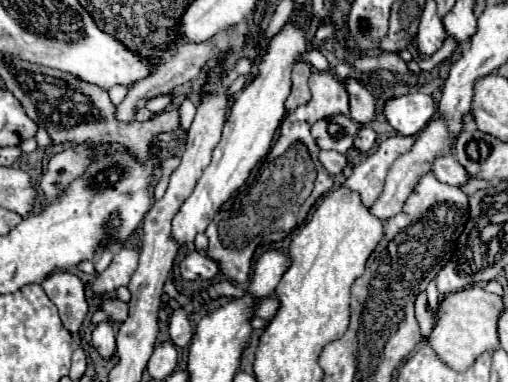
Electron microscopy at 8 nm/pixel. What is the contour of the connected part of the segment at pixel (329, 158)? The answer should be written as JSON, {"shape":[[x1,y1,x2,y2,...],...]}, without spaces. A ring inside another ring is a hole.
{"shape":[[320,150,318,152,318,160,322,162,322,166,328,170,328,174,338,174,348,166,348,160,344,154,340,152,332,152,332,150]]}

